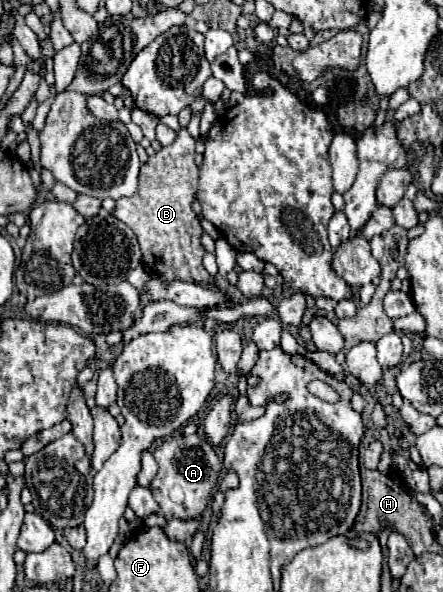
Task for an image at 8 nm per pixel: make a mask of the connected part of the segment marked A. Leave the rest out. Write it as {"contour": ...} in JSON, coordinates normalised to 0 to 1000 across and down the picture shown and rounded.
{"contour":[[[393,733],[370,747],[361,747],[343,767],[348,767],[348,777],[357,780],[357,801],[339,814],[339,828],[361,855],[352,868],[370,872],[375,878],[447,875],[470,851],[470,841],[488,821],[488,811],[501,791],[501,780],[488,770],[474,747],[451,733],[433,733],[433,736]]]}

